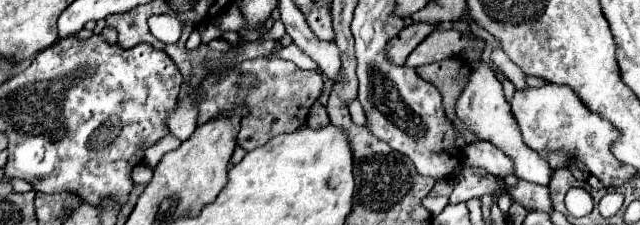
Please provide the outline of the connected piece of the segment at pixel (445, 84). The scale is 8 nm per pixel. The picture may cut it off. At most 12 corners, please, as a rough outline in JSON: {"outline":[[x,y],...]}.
{"outline":[[459,58],[417,68],[441,92],[447,118],[469,64]]}

